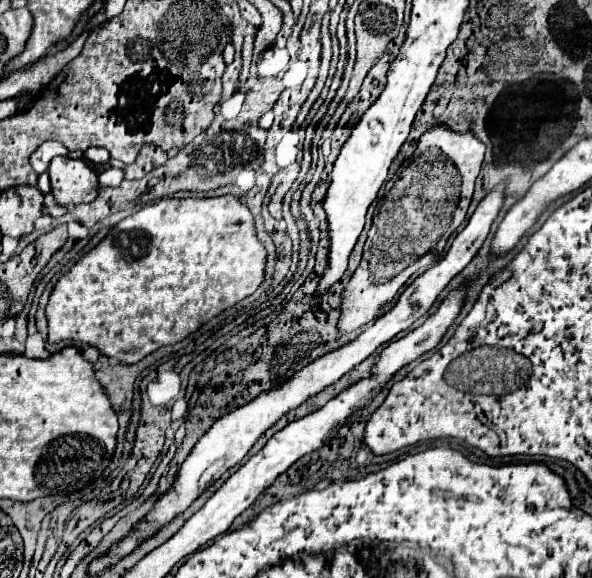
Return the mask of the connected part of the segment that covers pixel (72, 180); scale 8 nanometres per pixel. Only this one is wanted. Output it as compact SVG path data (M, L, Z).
M53 158L49 164L49 178L53 184L53 196L59 206L89 204L99 194L97 174L85 160Z

